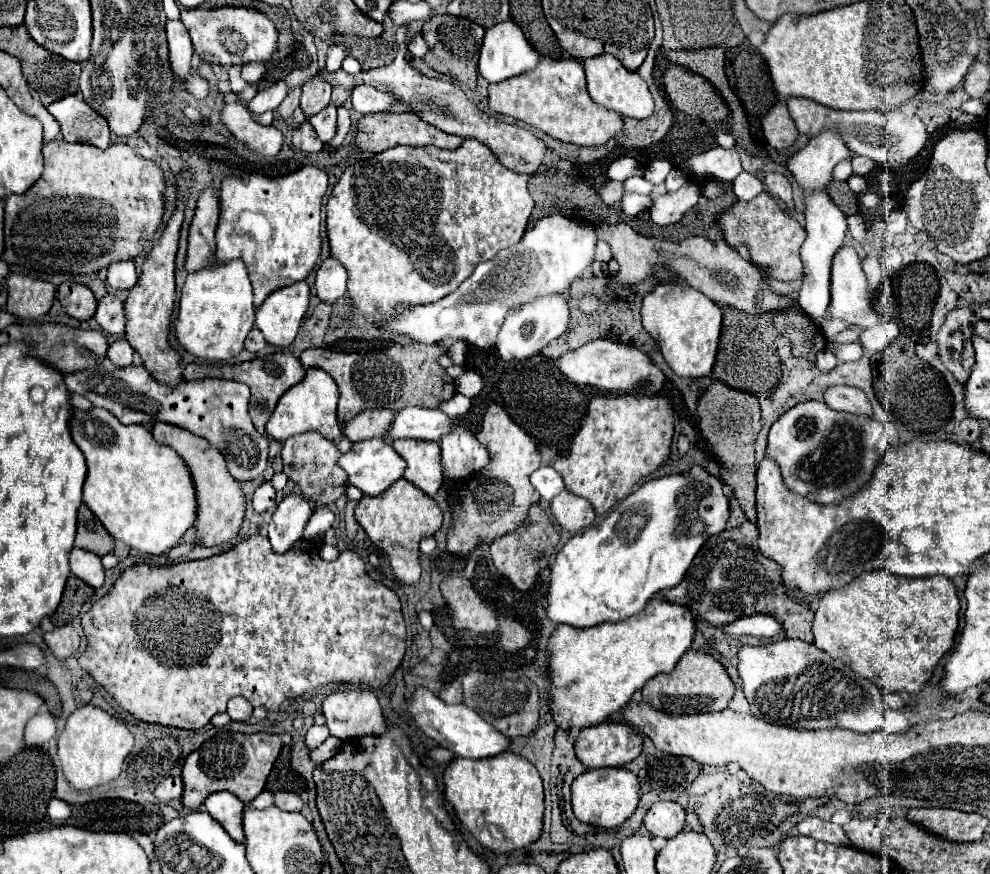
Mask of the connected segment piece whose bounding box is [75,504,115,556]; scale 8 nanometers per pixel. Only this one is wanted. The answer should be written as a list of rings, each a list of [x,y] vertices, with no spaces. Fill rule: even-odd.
[[[81,504],[81,508],[79,508],[75,546],[95,552],[97,556],[109,554],[115,546],[115,540],[109,536],[109,532],[103,528],[103,524],[97,520],[97,516],[85,504]]]

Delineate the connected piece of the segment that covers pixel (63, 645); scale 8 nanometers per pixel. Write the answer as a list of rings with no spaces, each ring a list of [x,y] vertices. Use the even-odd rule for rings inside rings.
[[[71,624],[53,628],[51,632],[45,632],[43,638],[57,658],[69,658],[73,652],[77,652],[77,648],[81,644],[81,636]]]

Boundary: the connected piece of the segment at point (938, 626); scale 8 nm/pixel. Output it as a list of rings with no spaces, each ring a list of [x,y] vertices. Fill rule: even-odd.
[[[873,570],[821,596],[813,620],[813,644],[887,692],[919,692],[931,678],[935,664],[953,646],[957,626],[959,598],[949,578],[941,574],[929,578],[899,578],[885,570]]]

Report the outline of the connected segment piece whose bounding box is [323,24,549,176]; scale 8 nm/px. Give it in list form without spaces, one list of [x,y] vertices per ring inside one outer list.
[[[409,24],[399,26],[395,33],[397,43],[397,55],[389,66],[383,68],[373,68],[369,71],[361,71],[355,75],[343,72],[339,69],[335,74],[329,74],[327,70],[323,70],[323,76],[329,80],[329,84],[333,87],[331,104],[340,106],[351,95],[356,85],[366,84],[381,90],[381,92],[393,92],[397,96],[399,104],[409,106],[409,110],[419,116],[421,120],[425,120],[427,124],[439,128],[441,132],[459,136],[459,138],[473,138],[479,140],[481,144],[485,144],[501,162],[501,166],[513,170],[513,172],[521,172],[521,174],[535,174],[547,154],[547,146],[543,140],[539,140],[537,136],[533,136],[529,130],[515,126],[515,124],[507,124],[491,114],[481,112],[465,94],[465,90],[449,78],[429,78],[421,72],[417,72],[415,68],[409,66],[409,62],[405,60],[407,53],[406,37]]]

